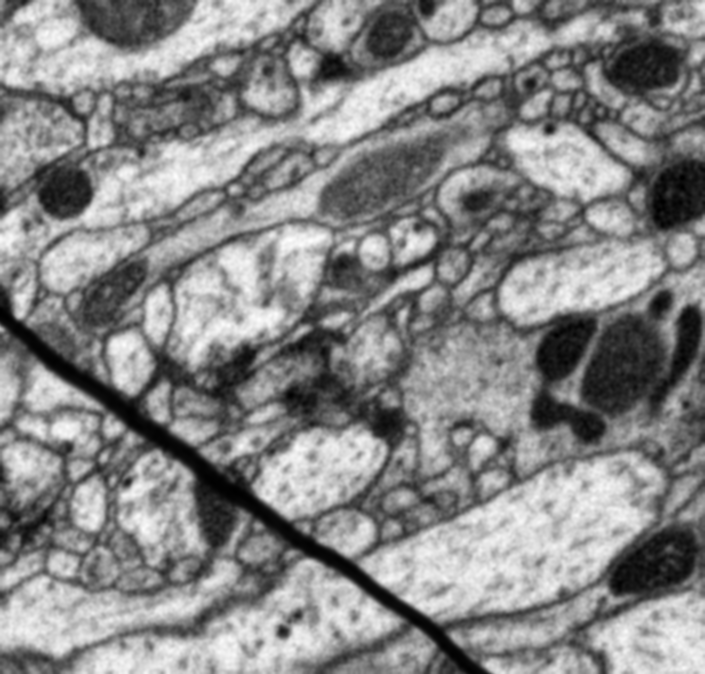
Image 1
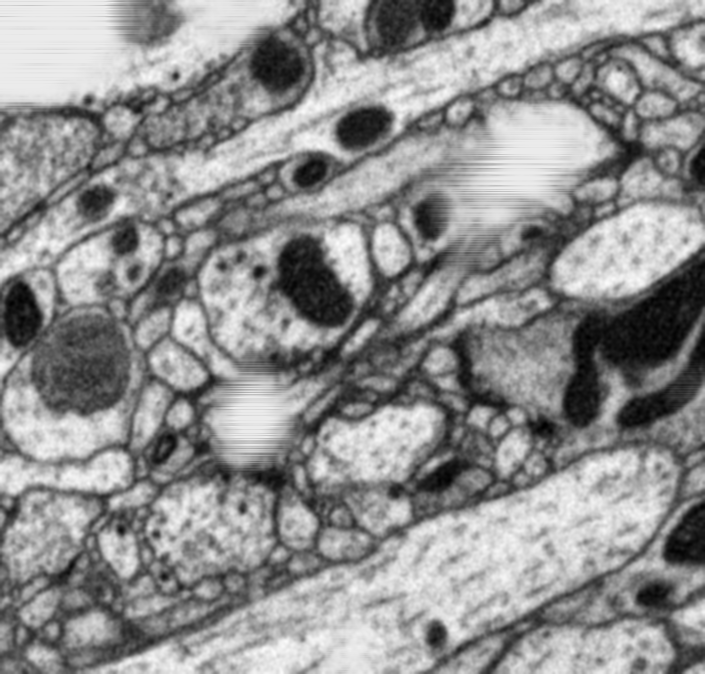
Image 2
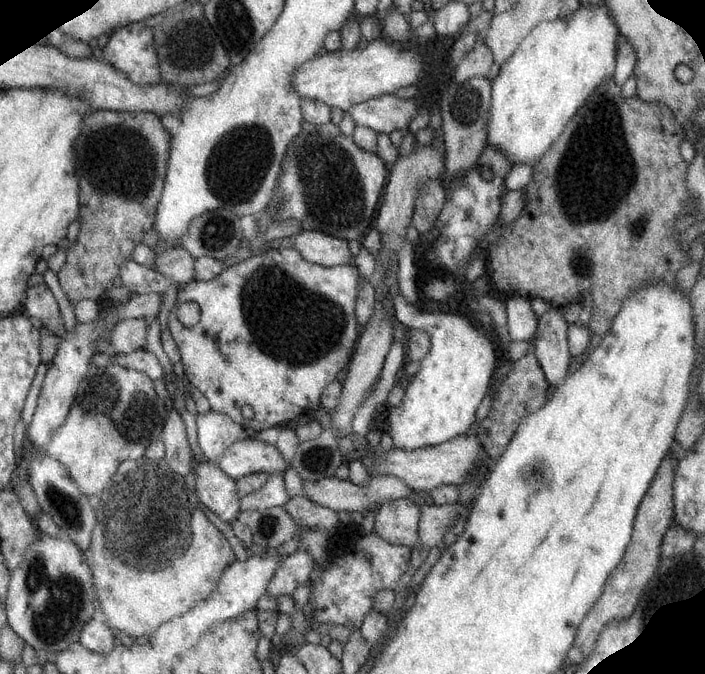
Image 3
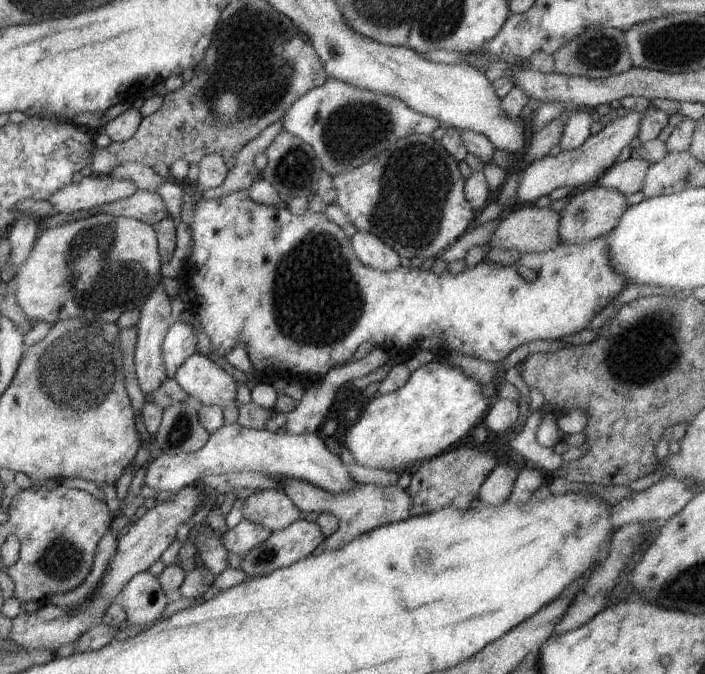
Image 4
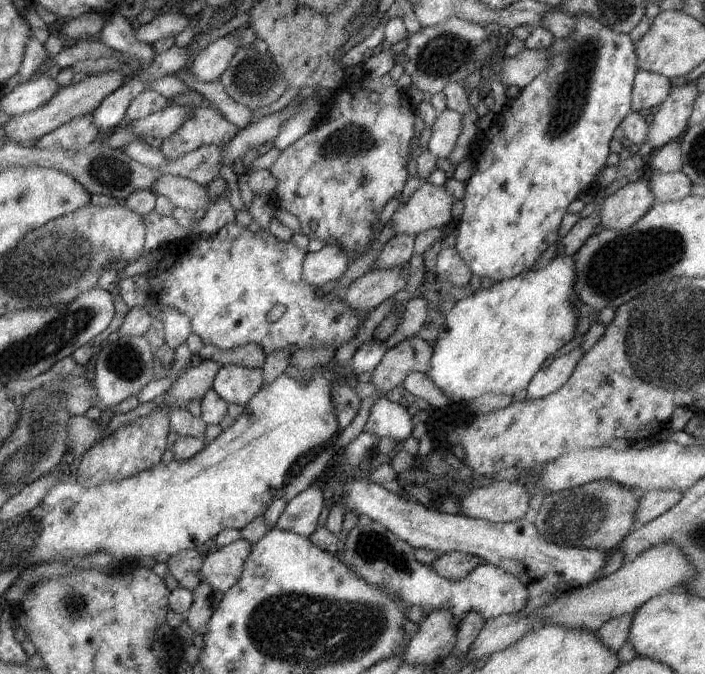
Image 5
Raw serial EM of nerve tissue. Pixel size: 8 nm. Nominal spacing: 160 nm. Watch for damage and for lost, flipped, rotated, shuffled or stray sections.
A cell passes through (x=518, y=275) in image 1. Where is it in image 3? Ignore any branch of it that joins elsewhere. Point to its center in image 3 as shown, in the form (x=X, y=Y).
(x=542, y=83)

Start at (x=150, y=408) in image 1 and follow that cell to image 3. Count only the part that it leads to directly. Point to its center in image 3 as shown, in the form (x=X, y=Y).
(x=330, y=493)

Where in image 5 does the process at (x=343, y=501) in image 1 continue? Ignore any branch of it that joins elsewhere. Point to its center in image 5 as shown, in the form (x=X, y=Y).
(x=494, y=342)

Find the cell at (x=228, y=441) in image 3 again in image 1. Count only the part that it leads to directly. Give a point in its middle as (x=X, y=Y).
(x=158, y=314)

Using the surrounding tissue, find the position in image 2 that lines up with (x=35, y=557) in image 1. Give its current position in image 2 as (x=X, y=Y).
(x=70, y=583)

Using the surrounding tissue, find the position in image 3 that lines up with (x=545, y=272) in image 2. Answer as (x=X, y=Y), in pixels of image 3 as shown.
(x=472, y=173)

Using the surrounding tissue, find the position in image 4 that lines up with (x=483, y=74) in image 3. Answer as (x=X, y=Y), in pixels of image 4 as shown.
(x=611, y=198)

